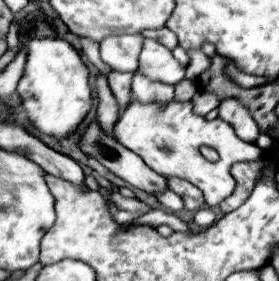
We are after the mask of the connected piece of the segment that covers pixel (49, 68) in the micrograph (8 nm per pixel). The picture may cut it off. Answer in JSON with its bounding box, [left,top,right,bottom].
[18,38,92,138]

